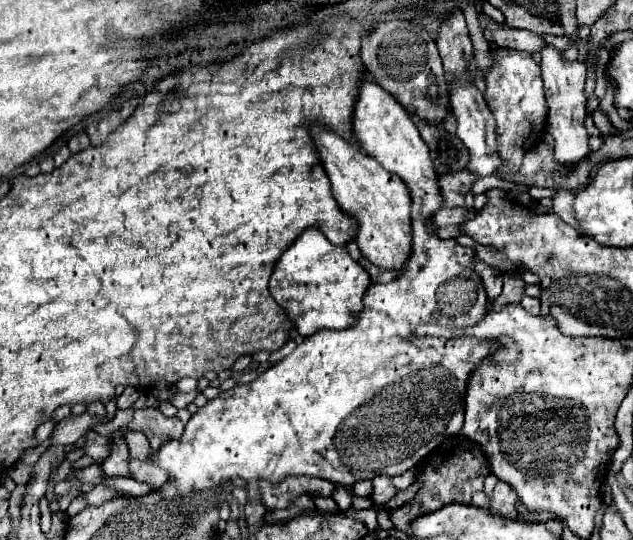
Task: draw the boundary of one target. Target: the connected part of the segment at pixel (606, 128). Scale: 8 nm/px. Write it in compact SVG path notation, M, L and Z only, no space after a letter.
M596 110L596 112L592 114L592 120L594 120L596 128L600 130L600 134L614 134L614 126L610 124L608 116L606 116L602 110Z

